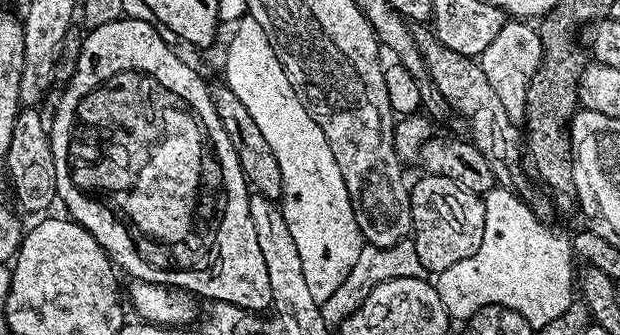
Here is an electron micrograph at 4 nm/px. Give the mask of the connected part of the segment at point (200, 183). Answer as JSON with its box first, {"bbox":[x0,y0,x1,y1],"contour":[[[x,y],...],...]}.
{"bbox":[48,18,272,312],"contour":[[[123,18],[108,22],[108,26],[91,28],[85,33],[76,74],[65,85],[63,92],[66,93],[54,112],[54,121],[51,119],[48,124],[52,158],[56,162],[57,199],[60,204],[62,200],[63,206],[70,211],[67,212],[69,219],[84,226],[84,230],[96,238],[115,265],[123,273],[126,271],[130,278],[181,288],[183,292],[189,292],[203,301],[229,304],[234,310],[247,308],[250,312],[262,312],[266,308],[267,311],[271,307],[272,286],[268,286],[268,270],[264,266],[264,257],[260,255],[260,246],[256,243],[256,229],[252,226],[252,214],[248,210],[251,193],[246,176],[240,170],[236,150],[232,150],[232,142],[228,142],[228,134],[224,134],[224,126],[220,126],[220,118],[216,118],[216,106],[212,106],[207,81],[202,81],[197,70],[185,64],[166,45],[167,37],[147,20]]]}

